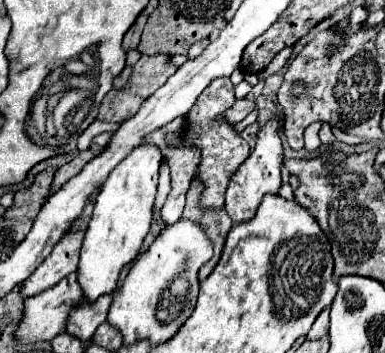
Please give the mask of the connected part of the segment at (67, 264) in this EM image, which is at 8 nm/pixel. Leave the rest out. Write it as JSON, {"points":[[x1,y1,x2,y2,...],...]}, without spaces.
{"points":[[83,232,65,234,53,248,53,252,39,264,39,268,23,282,21,296,29,298,47,288,53,288,67,274,77,270,79,250,83,242]]}

